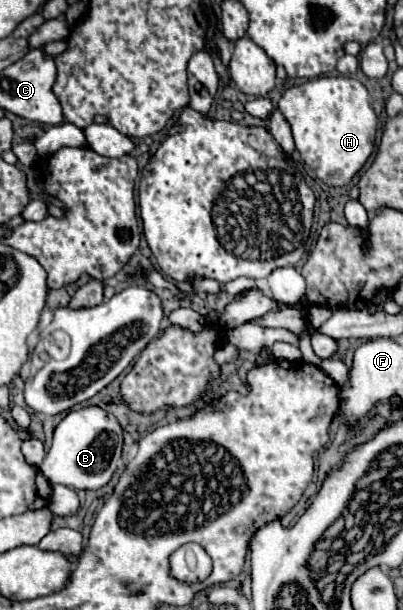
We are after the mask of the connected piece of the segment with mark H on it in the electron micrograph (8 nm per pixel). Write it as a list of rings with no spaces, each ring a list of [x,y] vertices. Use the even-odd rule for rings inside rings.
[[[321,76],[313,78],[301,86],[291,86],[285,90],[285,94],[279,100],[279,110],[289,120],[295,146],[303,158],[303,162],[315,170],[317,178],[325,182],[327,186],[345,186],[353,180],[353,176],[363,168],[367,158],[373,154],[375,144],[375,132],[377,132],[377,116],[371,108],[369,92],[367,88],[347,76]]]

